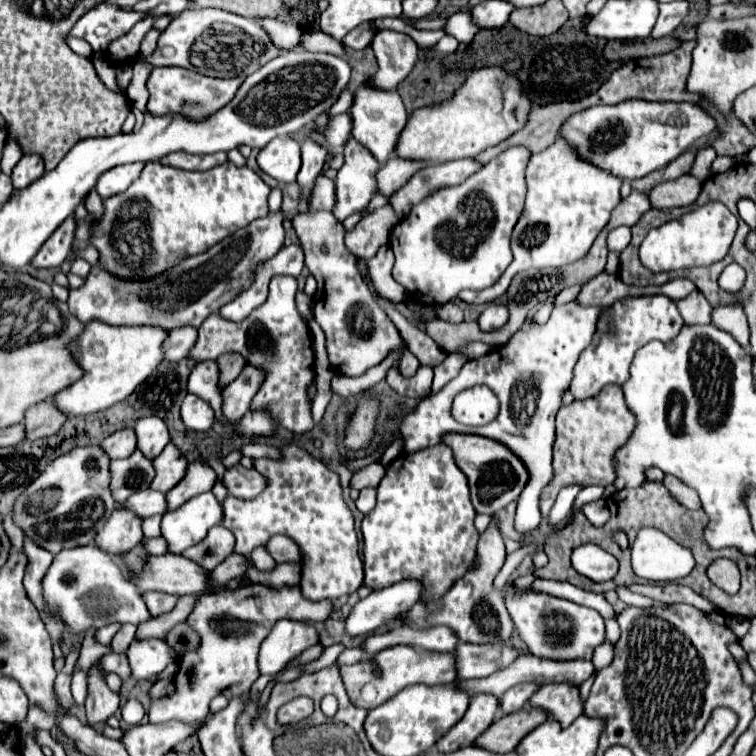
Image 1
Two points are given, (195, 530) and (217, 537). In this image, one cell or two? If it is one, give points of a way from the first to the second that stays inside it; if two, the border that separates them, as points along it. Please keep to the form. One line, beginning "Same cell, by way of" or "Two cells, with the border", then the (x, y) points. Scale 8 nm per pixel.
Two cells, with the border (182, 555), (184, 550), (204, 540), (210, 528), (223, 523)

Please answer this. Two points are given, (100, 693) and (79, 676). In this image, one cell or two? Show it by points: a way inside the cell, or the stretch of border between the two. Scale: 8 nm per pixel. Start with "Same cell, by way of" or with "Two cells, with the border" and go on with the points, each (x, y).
Two cells, with the border (85, 705), (85, 701), (87, 700), (89, 692), (88, 671)

